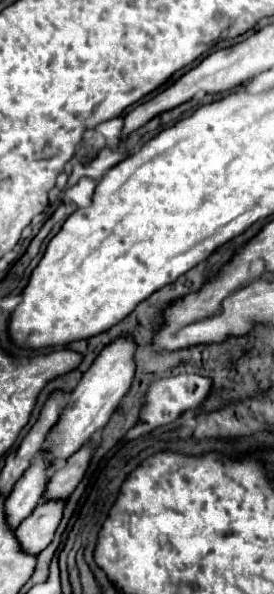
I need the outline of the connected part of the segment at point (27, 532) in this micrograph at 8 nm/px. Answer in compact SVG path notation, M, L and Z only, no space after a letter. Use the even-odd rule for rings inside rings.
M64 501L38 503L32 515L18 525L16 535L24 553L28 551L32 555L38 555L42 549L50 545L54 531L62 519L62 507L64 507Z

